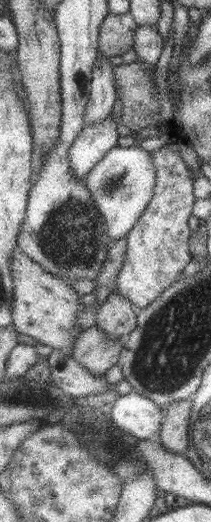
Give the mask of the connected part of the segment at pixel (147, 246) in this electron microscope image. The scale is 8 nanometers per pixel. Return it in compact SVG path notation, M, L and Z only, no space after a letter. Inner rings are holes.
M160 147L150 152L156 166L156 186L152 200L131 233L128 234L128 247L125 264L118 274L117 290L135 306L145 308L151 305L161 293L171 286L181 274L183 266L191 260L192 250L189 238L192 232L187 228L187 218L191 216L193 201L192 181L180 155L170 149Z

